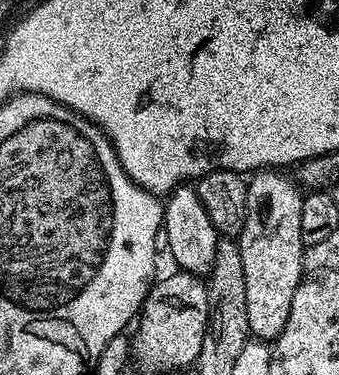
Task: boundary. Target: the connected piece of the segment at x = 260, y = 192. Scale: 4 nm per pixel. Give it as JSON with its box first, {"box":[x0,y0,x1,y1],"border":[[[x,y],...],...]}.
{"box":[236,169,304,341],"border":[[[278,169],[255,171],[247,182],[247,207],[244,222],[241,224],[242,236],[236,239],[240,257],[244,261],[244,285],[248,293],[248,329],[258,341],[273,341],[284,329],[288,313],[292,309],[292,297],[299,283],[303,282],[302,242],[300,211],[304,195],[299,184],[290,181],[286,173]]]}

